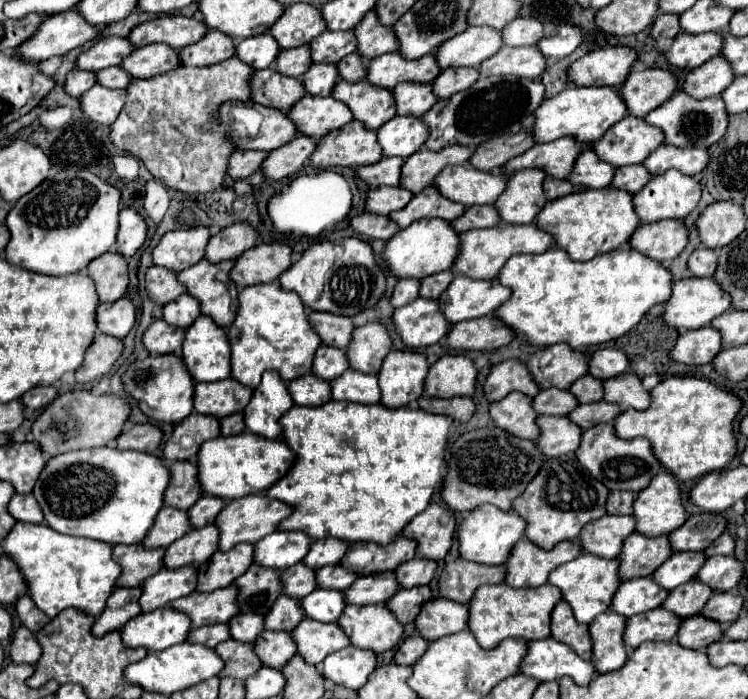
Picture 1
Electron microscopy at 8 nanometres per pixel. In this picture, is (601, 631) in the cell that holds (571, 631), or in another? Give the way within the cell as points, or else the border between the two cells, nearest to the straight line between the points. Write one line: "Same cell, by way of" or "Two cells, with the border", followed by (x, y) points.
Two cells, with the border (588, 624), (592, 643), (592, 655), (589, 661)

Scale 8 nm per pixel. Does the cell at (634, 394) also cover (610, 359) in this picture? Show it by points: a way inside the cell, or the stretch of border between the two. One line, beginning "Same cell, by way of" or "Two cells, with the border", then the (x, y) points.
Two cells, with the border (603, 381), (607, 380), (608, 378), (619, 376), (620, 374), (629, 371)

